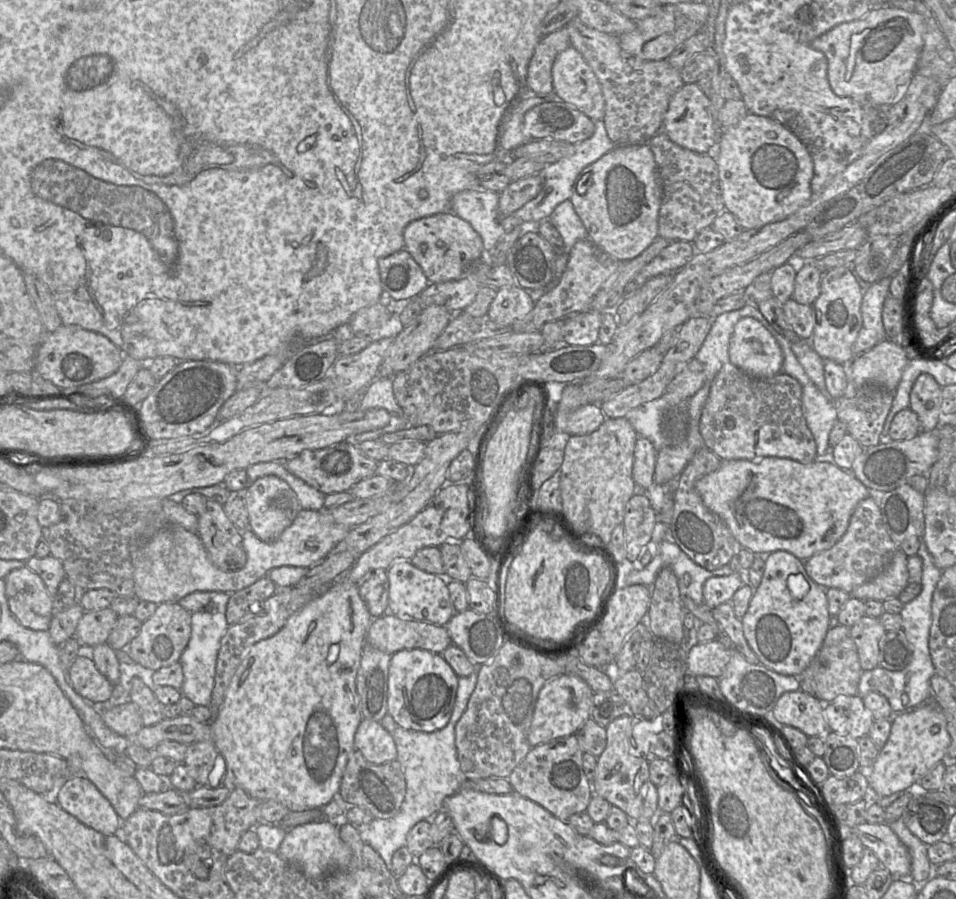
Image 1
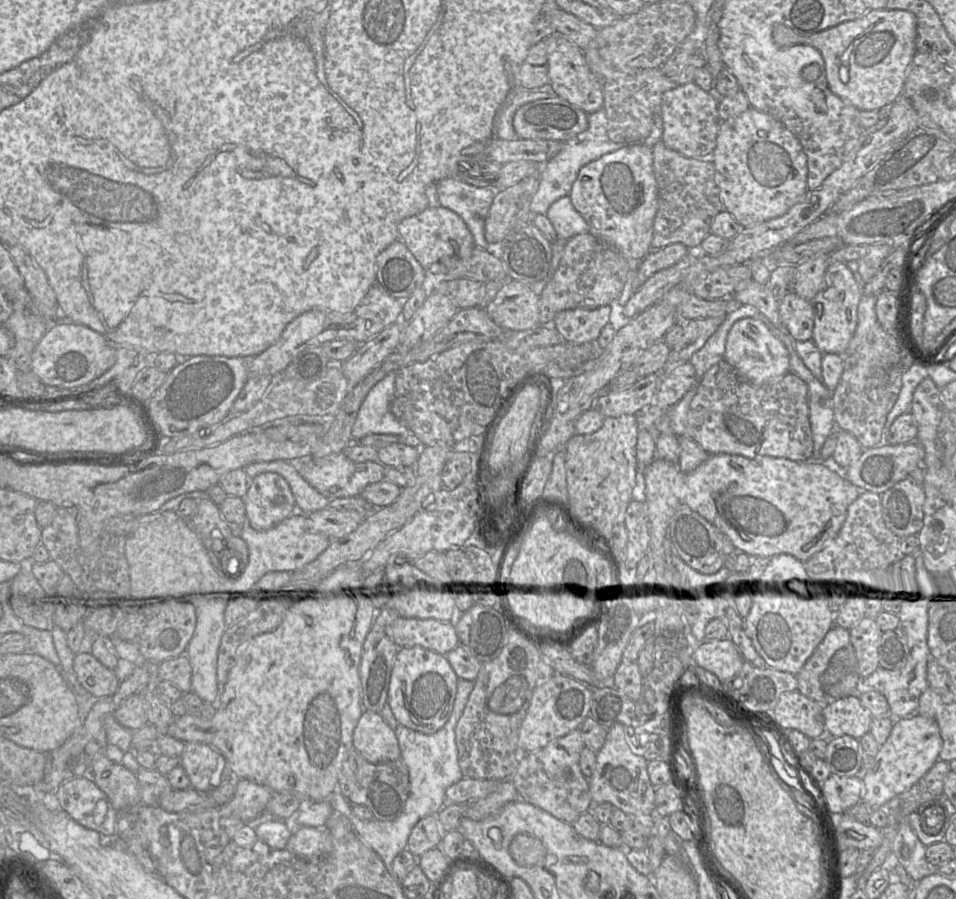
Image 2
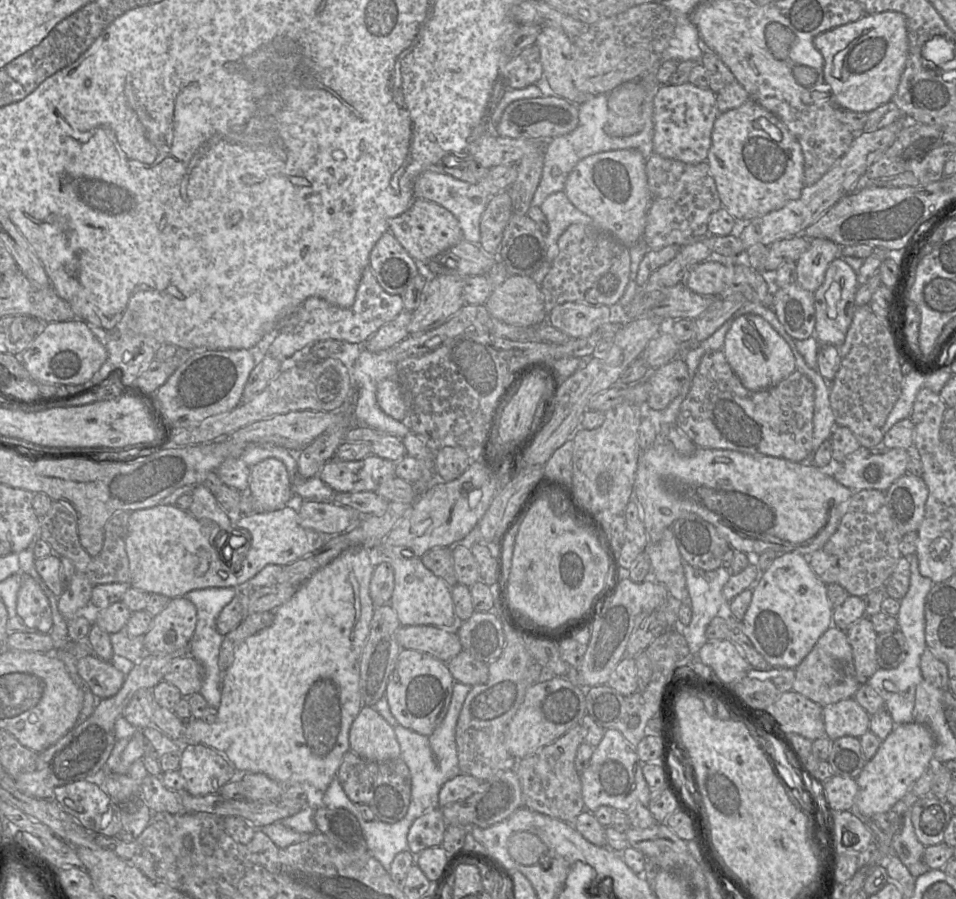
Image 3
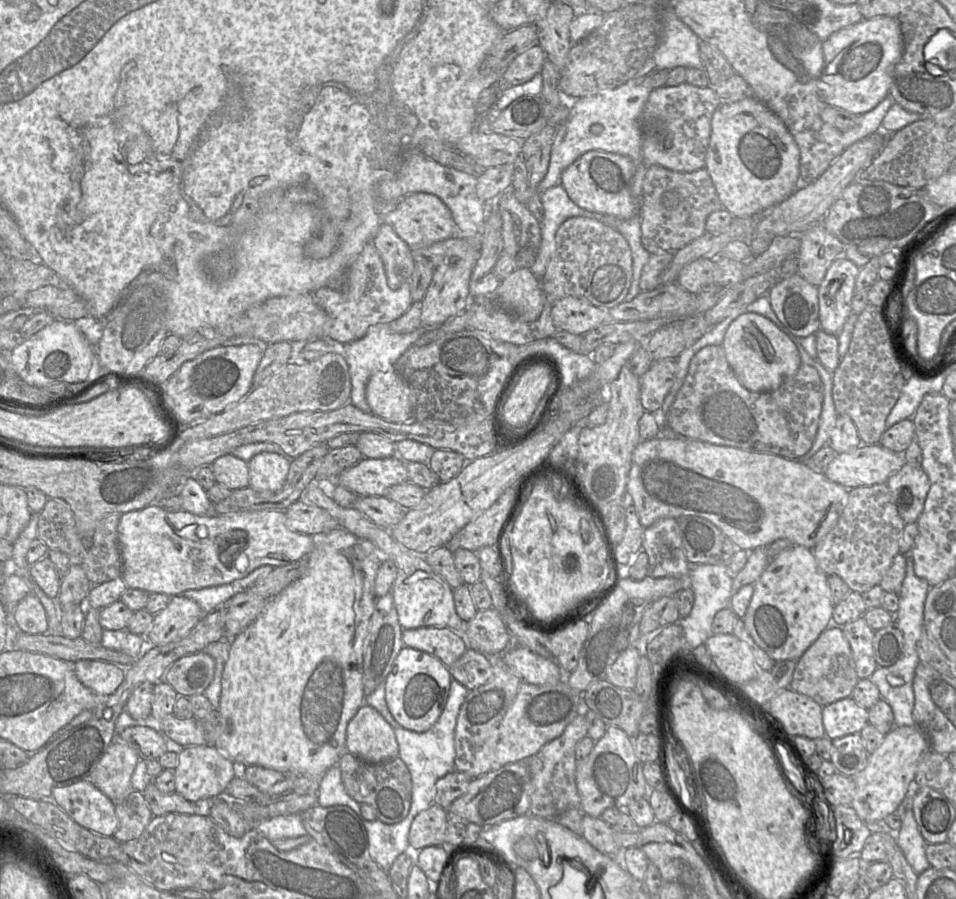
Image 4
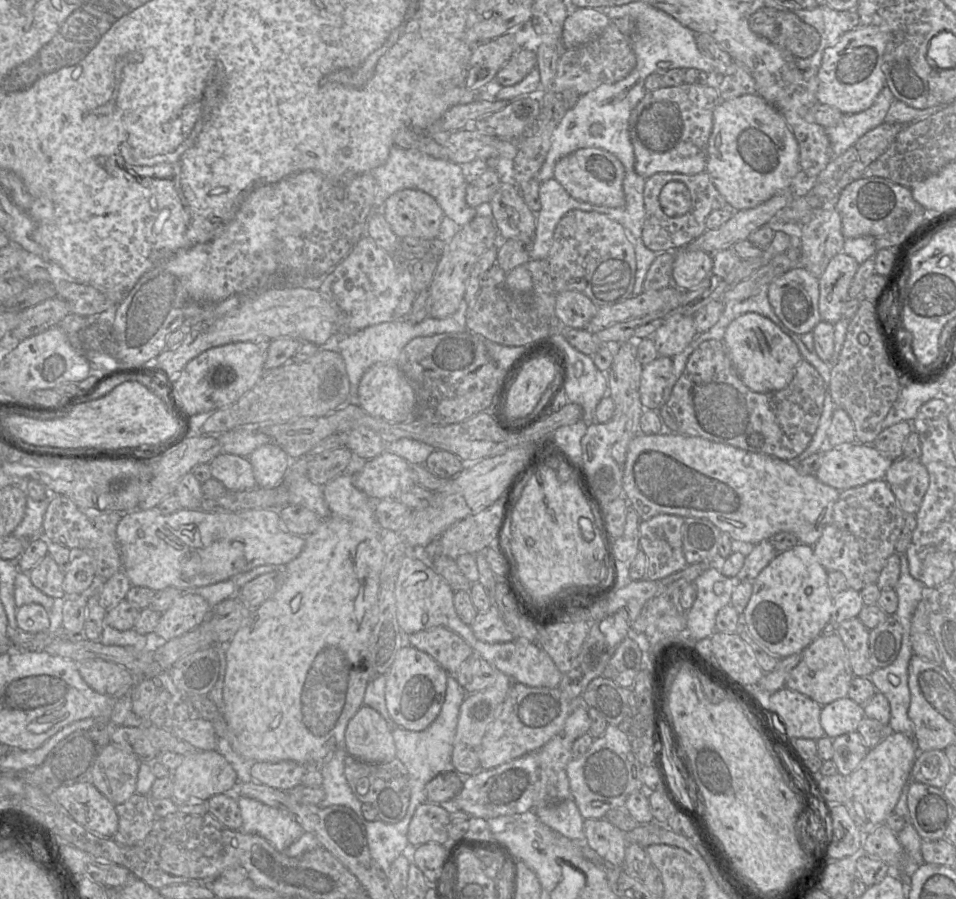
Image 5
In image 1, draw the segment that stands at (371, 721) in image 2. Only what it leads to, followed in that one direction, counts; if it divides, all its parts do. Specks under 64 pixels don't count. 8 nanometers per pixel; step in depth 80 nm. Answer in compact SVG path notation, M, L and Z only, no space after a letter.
M363 719L355 733L354 746L368 762L375 765L397 760L394 738L380 722Z

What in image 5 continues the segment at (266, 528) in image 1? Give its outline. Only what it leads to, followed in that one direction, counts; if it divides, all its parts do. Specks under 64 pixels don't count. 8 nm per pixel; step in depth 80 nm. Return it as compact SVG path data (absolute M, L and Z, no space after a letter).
M274 442L259 446L247 459L252 466L257 487L263 489L278 487L283 482L292 461Z

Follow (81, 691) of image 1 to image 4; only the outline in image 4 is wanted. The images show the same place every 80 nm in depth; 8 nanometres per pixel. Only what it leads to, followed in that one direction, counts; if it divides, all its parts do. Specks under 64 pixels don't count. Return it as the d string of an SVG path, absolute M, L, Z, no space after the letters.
M79 660L74 671L79 681L100 697L113 694L125 679L127 668L100 660Z

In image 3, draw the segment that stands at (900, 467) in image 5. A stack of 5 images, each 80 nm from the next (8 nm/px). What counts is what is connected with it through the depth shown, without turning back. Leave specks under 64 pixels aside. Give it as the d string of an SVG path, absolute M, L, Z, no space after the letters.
M905 473L886 491L890 515L904 535L917 531L925 515L928 487L922 477Z

